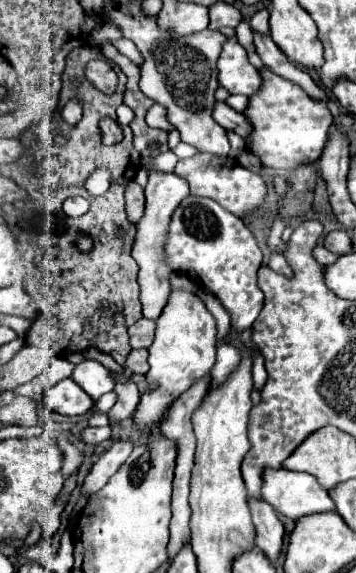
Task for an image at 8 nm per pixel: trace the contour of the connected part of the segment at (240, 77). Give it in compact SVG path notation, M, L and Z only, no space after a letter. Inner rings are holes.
M231 37L225 43L223 55L219 57L219 83L229 93L241 93L249 97L263 85L259 71L249 63L245 49L237 43L237 37Z

